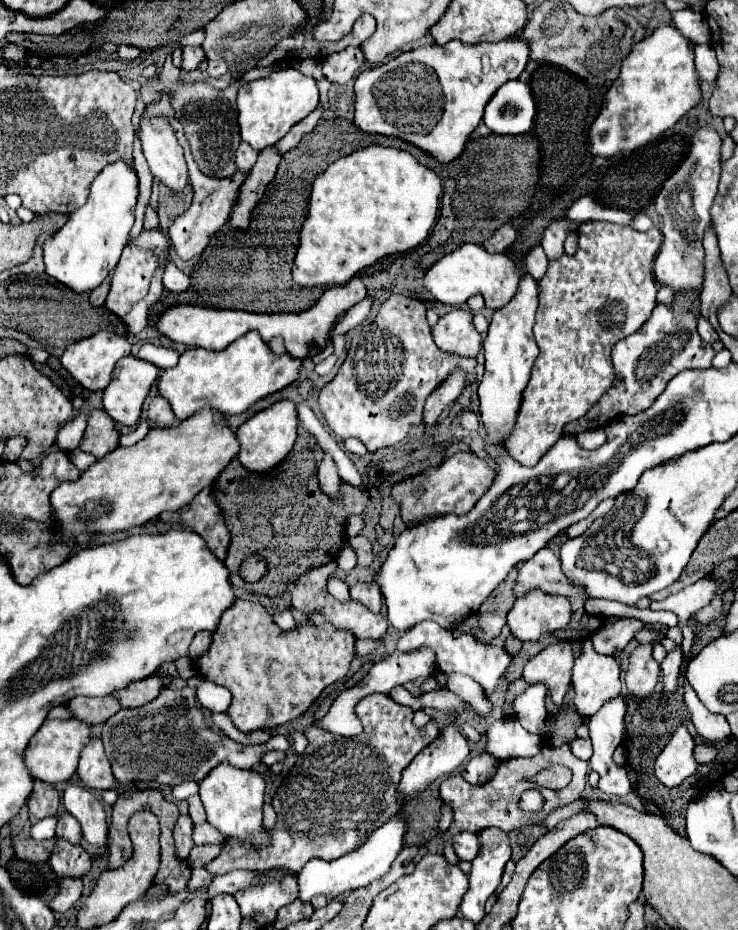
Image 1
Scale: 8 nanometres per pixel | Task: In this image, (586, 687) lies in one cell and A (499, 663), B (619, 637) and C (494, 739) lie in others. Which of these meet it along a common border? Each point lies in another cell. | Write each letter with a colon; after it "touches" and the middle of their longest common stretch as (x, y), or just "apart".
A: apart
B: touches (599, 651)
C: apart

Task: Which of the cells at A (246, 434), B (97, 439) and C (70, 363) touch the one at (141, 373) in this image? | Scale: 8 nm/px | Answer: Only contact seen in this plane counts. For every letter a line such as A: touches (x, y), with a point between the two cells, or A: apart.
A: apart
B: touches (109, 415)
C: touches (113, 369)

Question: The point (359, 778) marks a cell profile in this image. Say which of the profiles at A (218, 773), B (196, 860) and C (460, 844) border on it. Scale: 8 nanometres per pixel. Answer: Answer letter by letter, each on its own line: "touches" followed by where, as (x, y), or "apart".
A: touches (250, 844)
B: touches (216, 856)
C: apart

